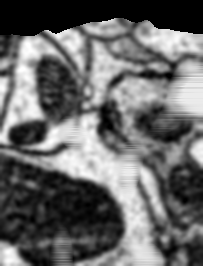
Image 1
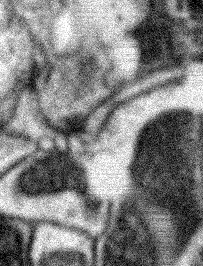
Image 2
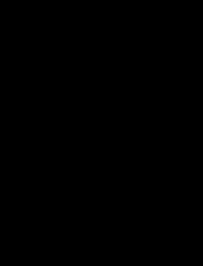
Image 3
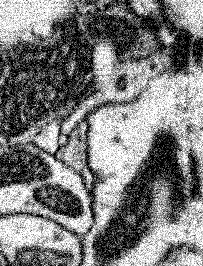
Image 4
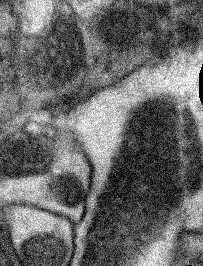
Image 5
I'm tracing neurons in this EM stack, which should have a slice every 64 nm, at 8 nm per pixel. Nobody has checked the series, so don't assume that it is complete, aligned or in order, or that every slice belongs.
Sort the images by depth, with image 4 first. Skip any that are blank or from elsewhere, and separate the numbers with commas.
4, 5, 1, 2

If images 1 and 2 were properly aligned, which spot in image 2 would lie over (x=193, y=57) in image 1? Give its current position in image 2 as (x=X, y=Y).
(x=12, y=40)

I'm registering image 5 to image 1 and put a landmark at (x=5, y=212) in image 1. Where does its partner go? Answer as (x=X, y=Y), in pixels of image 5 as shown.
(x=151, y=209)

